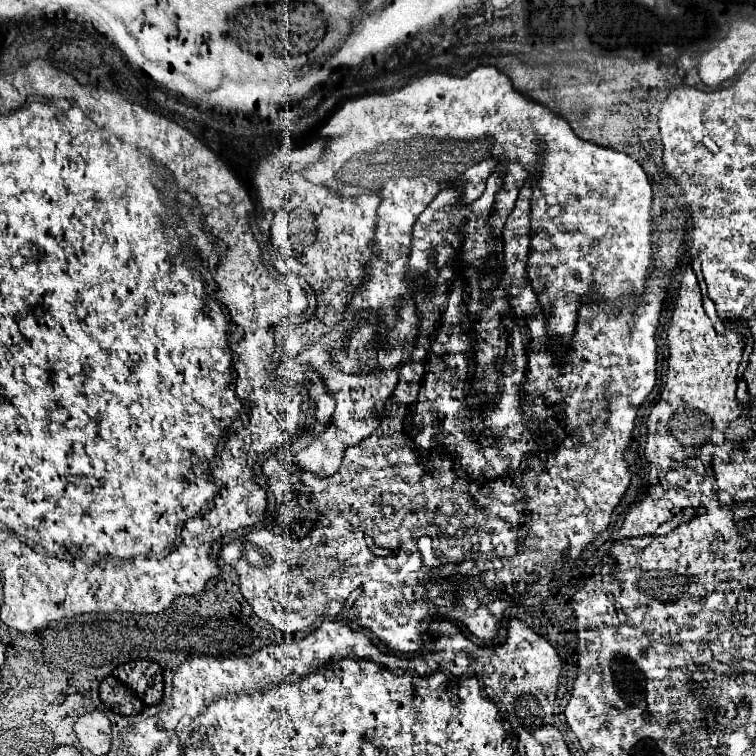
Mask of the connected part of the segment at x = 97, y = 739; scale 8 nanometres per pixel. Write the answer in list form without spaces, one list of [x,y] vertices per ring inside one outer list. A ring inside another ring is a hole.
[[[88,712],[80,716],[74,724],[74,732],[82,744],[92,754],[108,754],[112,746],[112,726],[104,712]]]

